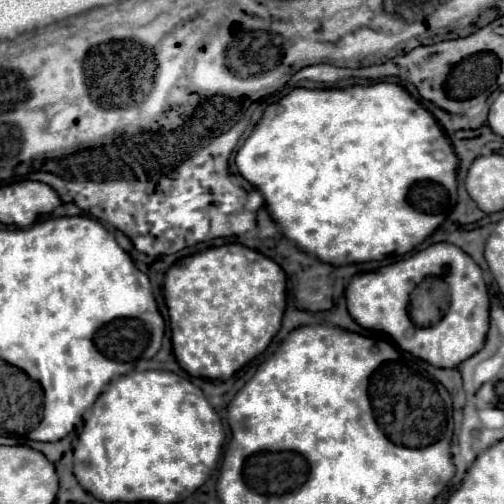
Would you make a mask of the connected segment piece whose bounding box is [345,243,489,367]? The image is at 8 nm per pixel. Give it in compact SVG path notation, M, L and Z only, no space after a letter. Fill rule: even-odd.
M433 243L397 263L354 275L345 291L345 299L349 315L361 327L385 331L403 351L427 361L433 367L457 367L475 355L483 347L489 329L489 293L481 269L463 249L451 243ZM429 275L448 279L450 307L439 323L419 329L411 323L407 305L411 291Z

